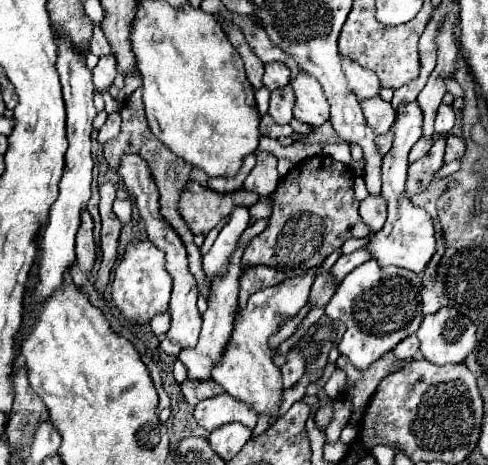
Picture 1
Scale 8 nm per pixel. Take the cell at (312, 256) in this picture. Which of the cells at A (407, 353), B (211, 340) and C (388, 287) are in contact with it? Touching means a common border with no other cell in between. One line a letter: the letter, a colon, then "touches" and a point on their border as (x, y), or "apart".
A: apart
B: touches (250, 241)
C: apart

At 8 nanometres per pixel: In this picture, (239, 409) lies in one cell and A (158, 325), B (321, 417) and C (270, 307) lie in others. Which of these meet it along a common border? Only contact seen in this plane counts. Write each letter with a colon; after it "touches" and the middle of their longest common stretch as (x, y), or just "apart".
A: apart
B: apart
C: touches (242, 401)

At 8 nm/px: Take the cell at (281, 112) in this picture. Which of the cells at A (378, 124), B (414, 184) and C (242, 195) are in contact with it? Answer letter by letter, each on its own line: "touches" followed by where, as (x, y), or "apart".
A: apart
B: apart
C: apart

